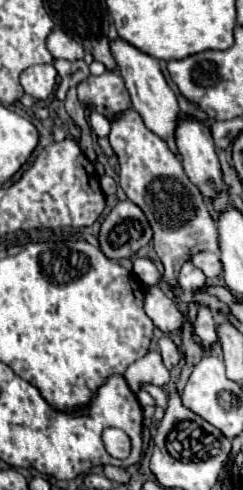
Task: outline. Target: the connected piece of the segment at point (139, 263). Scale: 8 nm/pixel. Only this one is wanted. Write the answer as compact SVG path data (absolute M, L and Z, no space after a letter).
M136 258L134 260L134 274L138 276L138 280L146 286L156 286L158 280L160 280L160 272L156 270L156 266L150 262L150 260L144 260L144 258Z

